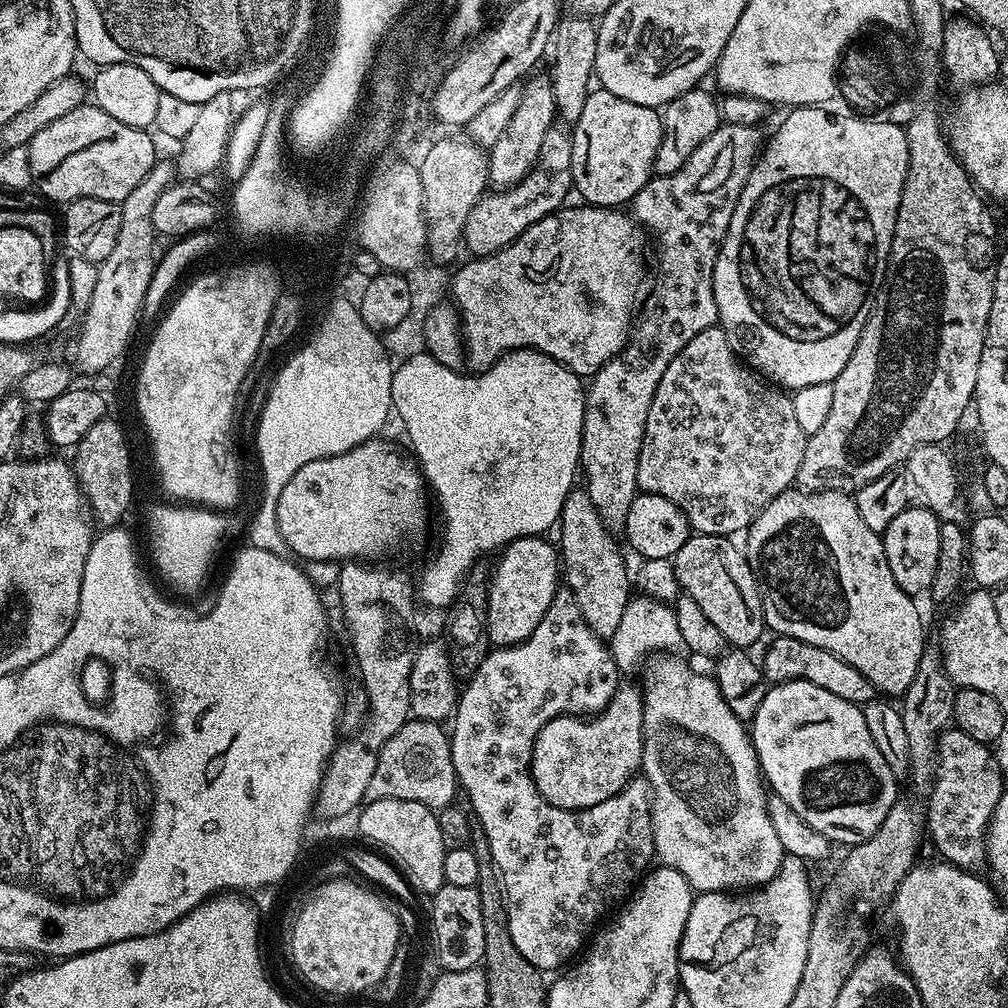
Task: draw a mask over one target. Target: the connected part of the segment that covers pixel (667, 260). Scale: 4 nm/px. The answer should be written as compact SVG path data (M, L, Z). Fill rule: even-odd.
M721 123L718 130L714 130L714 134L710 134L710 138L706 138L706 142L702 142L694 150L694 154L690 154L690 158L686 158L686 162L677 172L669 176L653 175L646 186L642 186L642 190L638 190L638 194L630 201L630 212L637 224L643 226L649 233L656 235L656 268L660 273L652 280L652 293L648 297L643 297L642 303L638 308L638 315L634 320L634 327L628 333L628 341L624 343L624 351L620 353L618 359L606 362L591 377L590 383L586 388L586 399L584 401L584 433L582 434L582 446L580 447L580 468L582 476L588 479L586 483L586 491L590 494L590 500L594 502L594 508L598 510L598 514L602 518L609 530L623 529L626 522L630 506L634 502L634 498L638 495L636 487L636 479L638 478L638 454L642 450L642 438L646 434L646 414L650 414L650 402L654 402L654 390L658 390L658 382L662 382L662 374L666 374L666 366L670 366L670 362L674 362L674 358L682 350L682 346L686 346L688 342L696 334L702 334L702 330L713 327L718 320L718 306L714 300L714 264L718 262L718 254L722 246L730 220L734 218L734 210L738 206L738 200L742 194L742 190L746 186L746 182L752 173L752 167L756 164L757 159L762 151L762 145L765 143L765 133L760 133L761 129L757 126L734 126L733 124Z

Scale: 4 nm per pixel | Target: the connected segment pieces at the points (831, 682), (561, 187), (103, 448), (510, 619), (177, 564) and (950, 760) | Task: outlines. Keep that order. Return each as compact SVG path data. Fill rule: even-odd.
M777 635L775 639L765 650L762 659L764 678L769 685L784 684L788 680L805 680L814 682L814 686L822 686L822 690L830 690L830 694L838 694L838 698L846 698L852 704L863 706L877 699L874 685L862 673L854 670L850 662L838 658L838 654L830 654L830 650L810 646L810 642L802 642L798 638Z
M554 126L546 130L546 142L542 142L542 154L540 160L532 168L532 173L515 188L507 190L492 190L480 197L479 202L470 212L470 218L466 220L466 230L464 231L463 247L468 248L473 253L473 257L479 258L489 256L498 250L502 250L506 245L512 244L530 226L534 226L542 218L546 218L551 212L559 212L565 207L568 191L573 191L572 182L572 134L567 127Z
M105 418L98 422L86 433L86 438L77 444L74 449L74 471L76 480L80 483L80 491L84 494L90 509L90 516L101 529L114 528L121 523L124 511L132 504L132 456L128 453L128 440L124 432L111 418Z
M543 535L519 536L503 549L504 557L497 562L496 568L494 564L491 569L488 581L488 626L486 629L489 645L508 648L511 644L520 644L526 638L530 638L530 634L534 634L534 626L542 622L542 614L546 614L562 580L562 561L557 545L553 541L551 544L544 539L548 538Z
M154 502L144 512L152 558L161 578L178 592L177 595L194 594L203 586L214 554L230 528L229 513L203 506L166 502Z
M949 726L940 733L936 745L936 770L934 783L928 796L928 820L926 816L926 832L932 835L932 844L941 852L943 859L957 868L976 870L985 863L984 841L988 834L988 823L994 814L994 806L998 806L998 798L1006 791L1004 776L1000 773L1000 764L991 756L989 745L974 742L970 734L961 728Z

